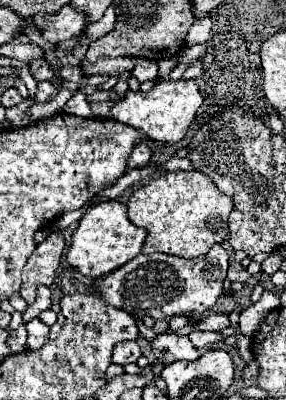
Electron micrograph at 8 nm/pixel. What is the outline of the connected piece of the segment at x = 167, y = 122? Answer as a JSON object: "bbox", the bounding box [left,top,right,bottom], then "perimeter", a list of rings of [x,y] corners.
{"bbox":[112,80,202,144],"perimeter":[[[186,80],[156,82],[156,86],[150,92],[128,90],[124,100],[112,106],[112,118],[122,124],[142,130],[150,140],[174,144],[186,136],[186,130],[190,128],[200,106],[202,106],[202,96],[200,96],[194,80],[190,80],[190,82],[186,82]]]}

